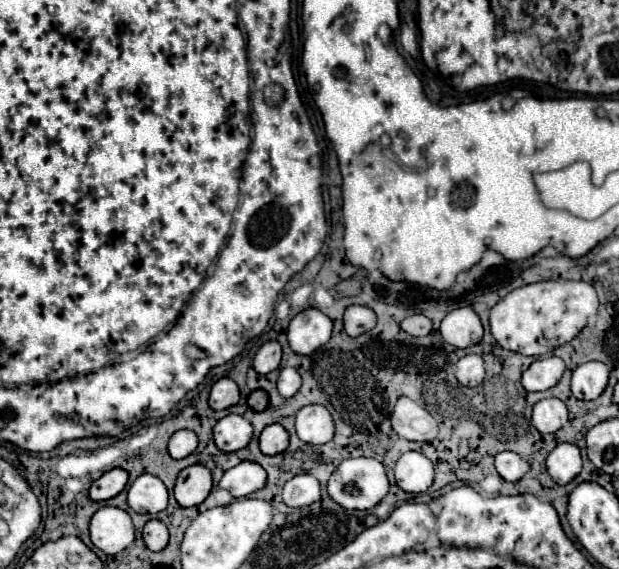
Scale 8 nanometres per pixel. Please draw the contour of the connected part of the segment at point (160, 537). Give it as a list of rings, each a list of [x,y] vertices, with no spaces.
[[[151,519],[149,523],[145,523],[143,527],[143,541],[147,545],[147,549],[151,551],[161,551],[165,549],[167,541],[169,541],[169,533],[167,533],[167,527],[157,521],[157,519]]]

